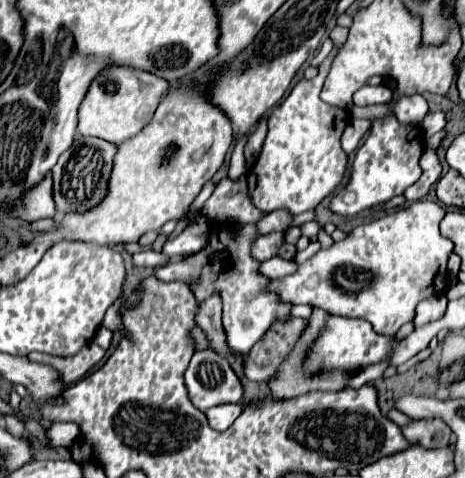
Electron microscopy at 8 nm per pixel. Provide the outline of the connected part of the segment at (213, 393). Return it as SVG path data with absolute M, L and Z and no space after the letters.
M212 348L198 350L184 374L184 384L192 404L206 412L226 402L242 402L242 384L230 368L228 360Z

